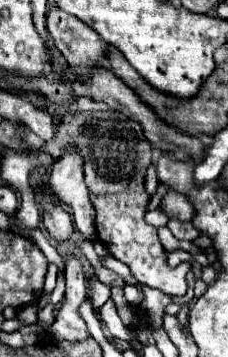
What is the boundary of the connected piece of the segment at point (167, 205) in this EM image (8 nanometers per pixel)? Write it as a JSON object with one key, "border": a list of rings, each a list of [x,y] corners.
{"border":[[[169,191],[163,195],[161,209],[163,209],[163,213],[169,215],[169,219],[179,219],[179,221],[191,221],[195,215],[195,209],[187,201],[187,197],[183,197],[181,193],[175,193],[175,191]]]}

